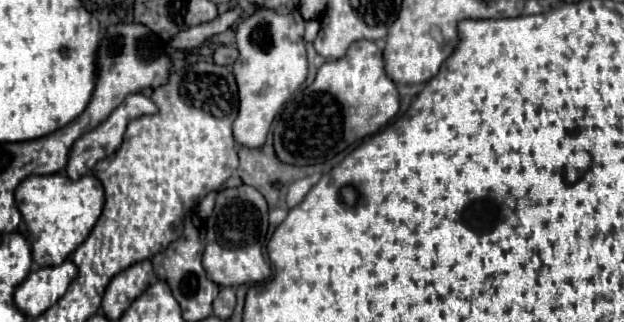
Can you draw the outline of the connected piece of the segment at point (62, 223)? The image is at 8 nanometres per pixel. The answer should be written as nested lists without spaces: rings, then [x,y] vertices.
[[[66,174],[30,176],[16,190],[16,204],[28,230],[32,258],[38,266],[58,266],[86,240],[104,208],[104,190],[96,176],[70,180]]]

